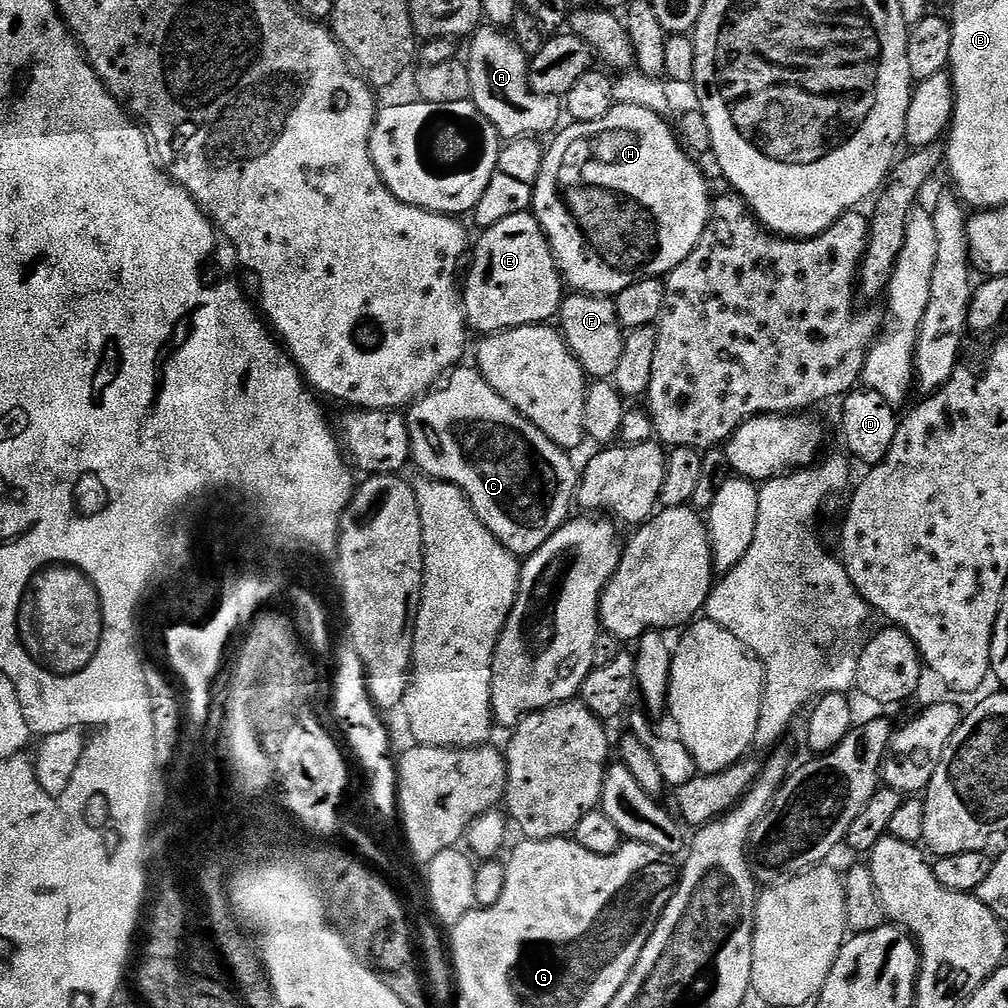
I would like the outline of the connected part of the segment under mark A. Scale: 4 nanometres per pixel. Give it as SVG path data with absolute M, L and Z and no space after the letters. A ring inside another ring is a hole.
M481 26L472 33L470 37L468 52L466 57L468 73L470 74L470 90L472 103L490 118L490 122L501 134L501 137L508 140L518 140L521 138L544 138L544 135L555 133L561 127L560 112L562 116L562 104L557 97L534 94L528 81L528 62L530 56L524 53L515 36L509 34L500 26Z

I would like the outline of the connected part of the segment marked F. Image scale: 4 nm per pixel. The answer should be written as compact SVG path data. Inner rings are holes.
M583 294L565 295L558 313L559 320L559 331L576 361L584 367L584 375L593 381L615 377L626 335L626 329L620 325L615 299Z

